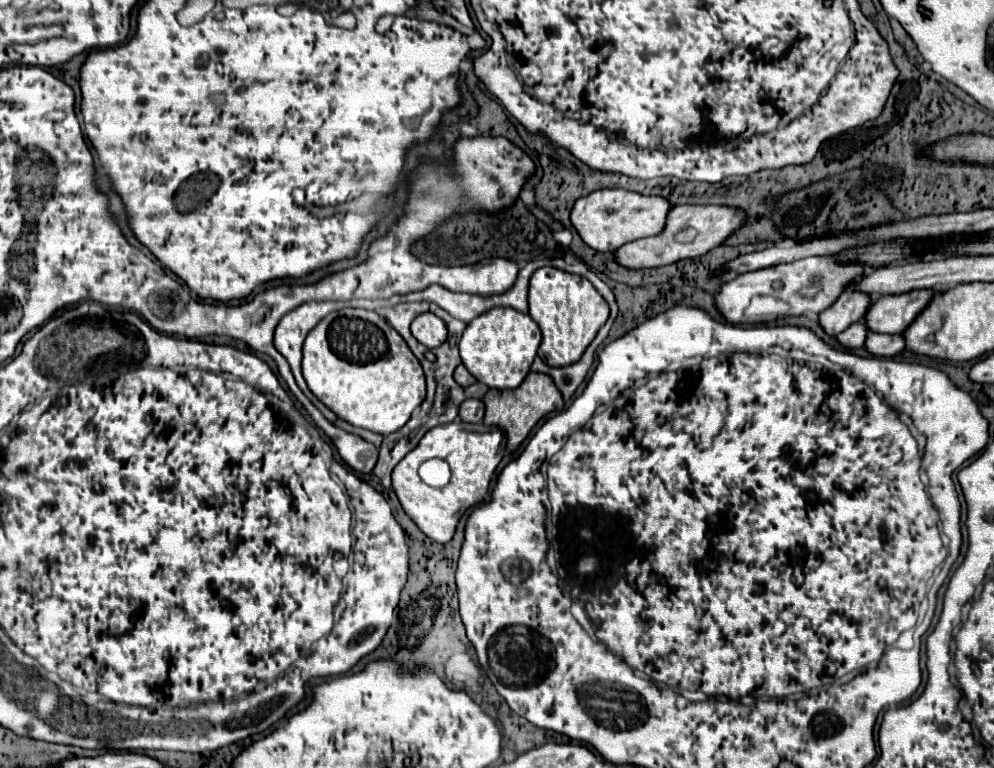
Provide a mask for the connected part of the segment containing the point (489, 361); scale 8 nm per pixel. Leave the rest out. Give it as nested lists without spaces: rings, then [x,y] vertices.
[[[494,307],[468,323],[458,345],[464,367],[480,383],[494,389],[516,389],[530,371],[540,339],[540,329],[530,315],[508,307]]]

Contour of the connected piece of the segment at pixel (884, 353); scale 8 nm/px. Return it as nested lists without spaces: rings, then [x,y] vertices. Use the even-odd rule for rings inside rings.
[[[870,333],[866,341],[866,349],[878,357],[894,357],[906,349],[906,341],[902,335]]]

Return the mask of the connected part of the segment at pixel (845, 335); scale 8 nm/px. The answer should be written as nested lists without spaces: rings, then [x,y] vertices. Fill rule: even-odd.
[[[862,319],[862,321],[850,325],[846,331],[842,331],[838,335],[838,341],[850,349],[858,349],[858,347],[864,347],[866,335],[868,335],[868,327],[866,327],[866,321]]]

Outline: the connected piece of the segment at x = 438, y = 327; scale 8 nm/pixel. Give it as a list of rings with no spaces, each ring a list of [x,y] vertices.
[[[422,313],[412,321],[412,335],[428,349],[434,349],[446,341],[448,331],[440,317],[436,317],[434,313]]]

